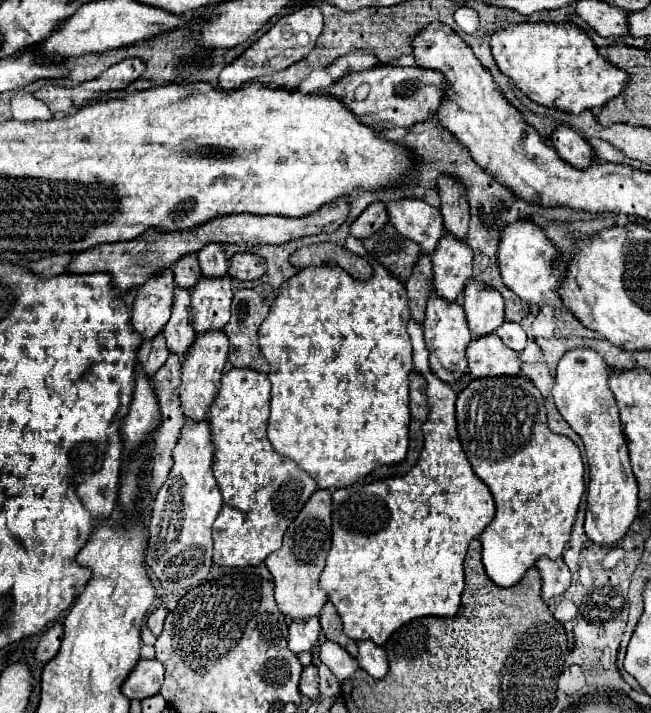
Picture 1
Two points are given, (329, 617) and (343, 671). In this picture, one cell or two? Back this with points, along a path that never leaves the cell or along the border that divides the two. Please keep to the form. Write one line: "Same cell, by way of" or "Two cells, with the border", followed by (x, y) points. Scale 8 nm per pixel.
Two cells, with the border (327, 640), (331, 640), (335, 643), (338, 643), (343, 649), (345, 649), (347, 653), (350, 653), (350, 656), (356, 657)

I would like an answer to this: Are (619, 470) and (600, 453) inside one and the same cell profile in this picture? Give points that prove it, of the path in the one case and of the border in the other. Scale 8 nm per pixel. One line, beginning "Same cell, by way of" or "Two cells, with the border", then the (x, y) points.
Same cell, by way of (606, 471)

